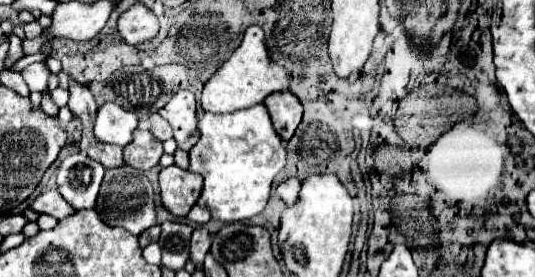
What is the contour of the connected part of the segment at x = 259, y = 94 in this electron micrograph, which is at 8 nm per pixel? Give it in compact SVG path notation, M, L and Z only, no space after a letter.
M248 26L246 32L244 32L242 44L222 64L222 68L206 82L206 86L202 90L200 104L206 112L226 114L226 112L256 106L256 104L264 102L264 98L270 96L272 92L288 90L288 86L290 86L288 70L274 64L268 56L268 50L266 50L266 44L264 44L264 30L260 26Z

